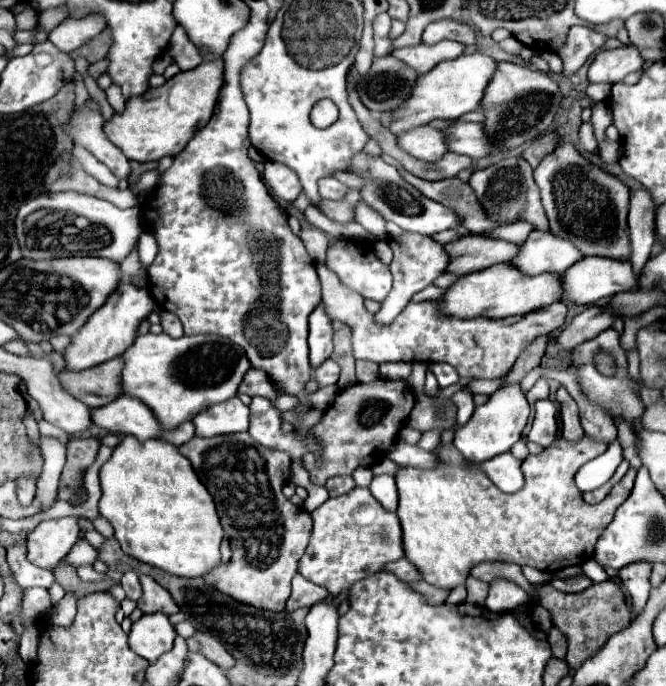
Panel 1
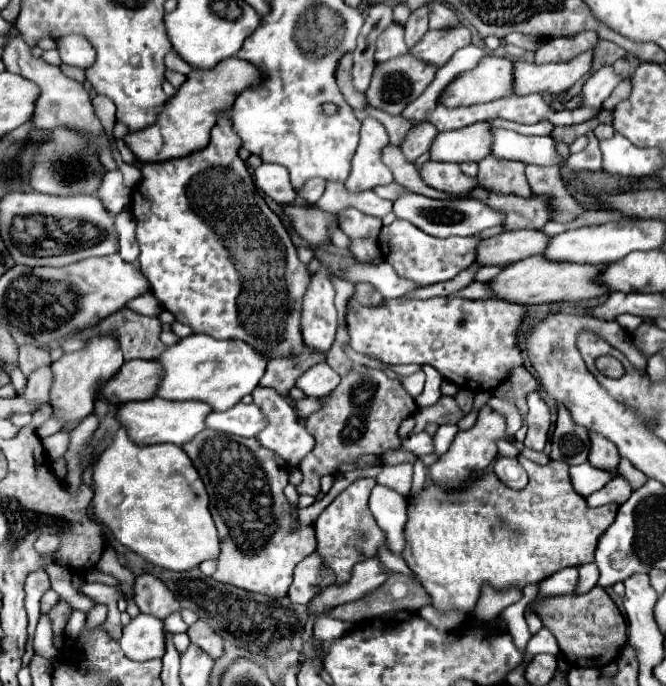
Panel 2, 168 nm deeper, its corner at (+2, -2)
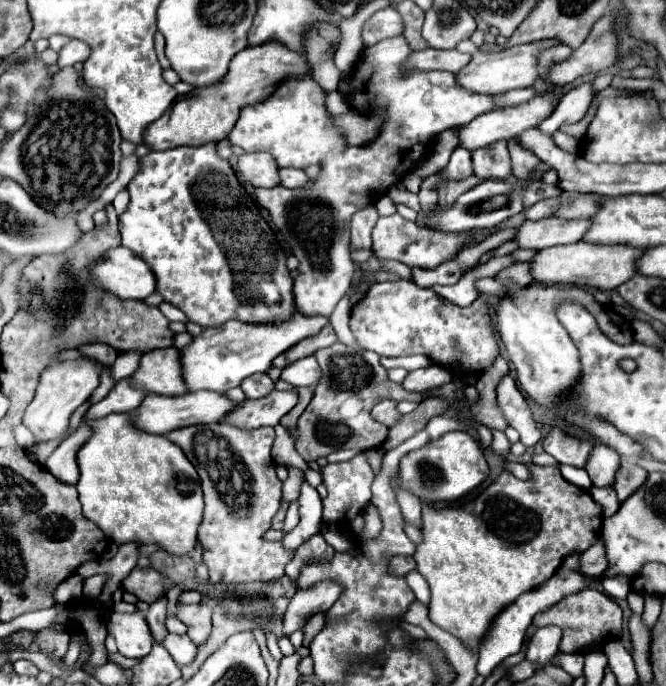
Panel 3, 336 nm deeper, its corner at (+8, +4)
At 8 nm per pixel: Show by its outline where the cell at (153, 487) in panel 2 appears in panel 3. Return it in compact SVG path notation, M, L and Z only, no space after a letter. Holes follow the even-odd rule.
M138 411L86 421L92 429L92 435L78 449L76 455L80 467L80 481L76 487L80 493L82 511L90 521L94 521L104 531L104 535L110 541L118 545L130 541L146 545L158 543L164 551L174 555L190 553L196 547L198 525L202 521L204 511L198 473L176 443L170 443L164 435L150 435L146 431L138 431L138 427L134 427L134 415L138 415Z

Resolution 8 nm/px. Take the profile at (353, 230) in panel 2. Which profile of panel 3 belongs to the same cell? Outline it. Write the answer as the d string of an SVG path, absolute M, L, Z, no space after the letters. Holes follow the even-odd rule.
M366 207L354 213L350 223L350 235L352 235L352 247L354 249L370 249L372 247L372 229L378 221L376 207Z

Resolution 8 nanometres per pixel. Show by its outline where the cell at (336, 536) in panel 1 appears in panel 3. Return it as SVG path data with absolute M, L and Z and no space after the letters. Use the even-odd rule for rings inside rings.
M356 455L350 461L322 467L322 481L328 489L328 497L322 501L324 521L336 521L336 523L352 521L354 515L358 515L372 497L371 486L374 481L374 471L368 465L364 455Z

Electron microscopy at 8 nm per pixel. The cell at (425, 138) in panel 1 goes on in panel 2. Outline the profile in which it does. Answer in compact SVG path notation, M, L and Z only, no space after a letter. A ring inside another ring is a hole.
M480 121L456 131L438 133L430 143L432 161L454 161L454 163L478 163L490 155L490 125Z

